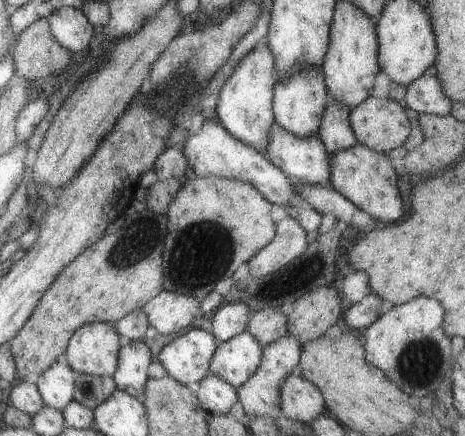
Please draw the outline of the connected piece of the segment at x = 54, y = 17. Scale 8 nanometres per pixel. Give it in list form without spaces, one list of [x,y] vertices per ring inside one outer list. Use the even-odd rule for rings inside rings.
[[[61,7],[48,17],[51,34],[60,46],[73,54],[78,50],[89,50],[89,44],[95,37],[94,27],[88,22],[81,10],[72,7]]]

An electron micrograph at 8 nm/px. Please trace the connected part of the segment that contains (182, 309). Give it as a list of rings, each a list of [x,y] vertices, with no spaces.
[[[163,291],[141,310],[146,314],[150,327],[155,328],[158,334],[169,335],[192,325],[200,304],[201,301],[194,296]]]

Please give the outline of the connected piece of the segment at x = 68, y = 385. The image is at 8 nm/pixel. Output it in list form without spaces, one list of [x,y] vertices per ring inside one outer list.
[[[56,362],[34,379],[44,406],[63,411],[73,401],[74,380],[78,376],[78,372],[70,370],[66,364]]]

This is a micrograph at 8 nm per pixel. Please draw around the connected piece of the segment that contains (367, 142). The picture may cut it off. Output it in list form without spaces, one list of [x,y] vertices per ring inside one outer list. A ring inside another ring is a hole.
[[[374,94],[368,96],[354,110],[351,110],[349,115],[350,126],[352,126],[358,144],[386,154],[404,145],[412,130],[405,109],[400,103],[389,97],[378,97]]]

